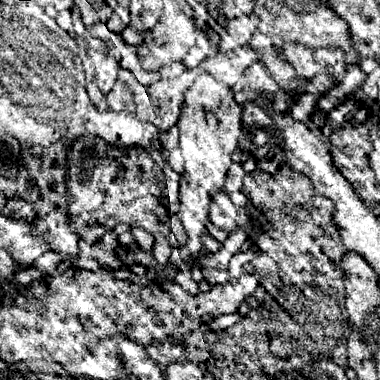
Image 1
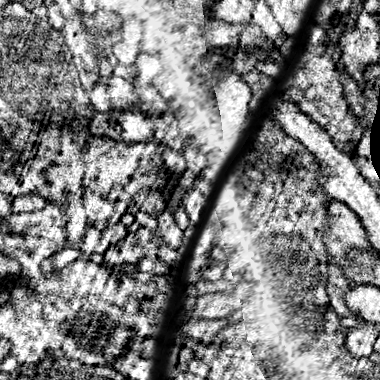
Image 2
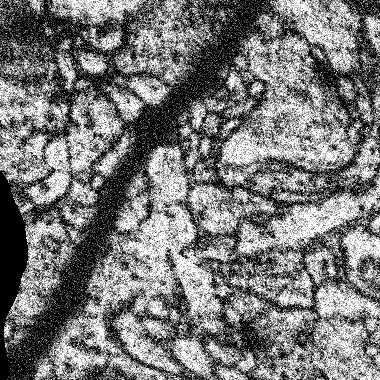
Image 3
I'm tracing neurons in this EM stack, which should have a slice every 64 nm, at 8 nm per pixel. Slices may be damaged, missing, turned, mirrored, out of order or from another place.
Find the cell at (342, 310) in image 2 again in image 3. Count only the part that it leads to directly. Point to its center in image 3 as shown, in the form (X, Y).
(322, 265)

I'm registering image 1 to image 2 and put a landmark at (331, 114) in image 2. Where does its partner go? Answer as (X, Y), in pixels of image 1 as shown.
(363, 173)

